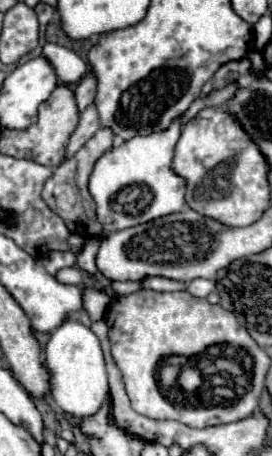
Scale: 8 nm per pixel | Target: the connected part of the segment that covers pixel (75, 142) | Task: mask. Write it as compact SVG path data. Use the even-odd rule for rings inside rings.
M89 105L89 109L85 109L85 113L81 113L81 121L69 139L65 155L73 157L77 153L77 149L83 147L85 141L91 139L95 135L95 131L99 131L99 129L101 129L101 121L97 117L97 109L95 109L95 105Z

